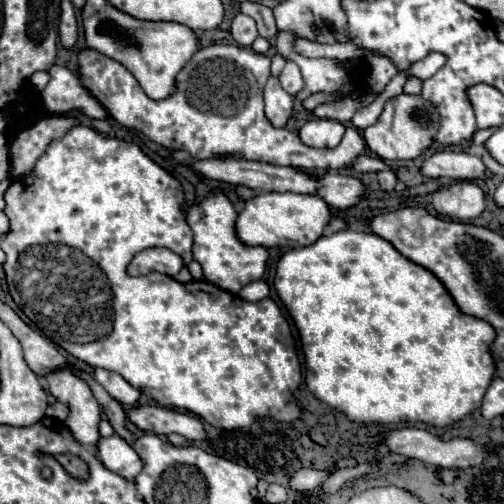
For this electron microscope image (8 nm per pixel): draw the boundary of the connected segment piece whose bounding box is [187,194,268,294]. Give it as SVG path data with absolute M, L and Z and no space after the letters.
M211 194L201 204L191 206L187 212L187 222L195 234L193 258L203 266L205 280L237 294L247 282L259 280L265 274L268 250L243 246L235 234L235 210L233 204L223 194Z

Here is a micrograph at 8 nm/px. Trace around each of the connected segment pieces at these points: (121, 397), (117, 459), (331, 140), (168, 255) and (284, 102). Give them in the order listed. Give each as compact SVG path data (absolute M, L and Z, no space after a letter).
M97 368L93 378L109 392L111 398L115 398L117 402L121 402L125 408L131 408L137 404L137 398L139 398L139 390L133 388L125 378L121 378L119 374L111 372L111 370L105 370L105 368Z
M119 436L99 438L97 442L97 458L109 470L127 480L133 480L141 470L141 458L137 452Z
M315 118L299 130L299 138L311 148L335 148L345 134L345 126L339 120Z
M149 248L139 252L131 264L127 266L127 272L131 276L141 276L149 272L163 272L167 276L177 276L183 268L183 260L179 254L167 250L167 248Z
M269 78L265 84L265 116L275 128L285 128L293 112L293 96L287 94L277 78Z

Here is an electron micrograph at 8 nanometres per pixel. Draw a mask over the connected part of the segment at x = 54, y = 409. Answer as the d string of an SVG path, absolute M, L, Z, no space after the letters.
M55 402L47 408L47 416L49 418L55 418L55 420L65 420L69 414L69 408L63 404L63 402Z

